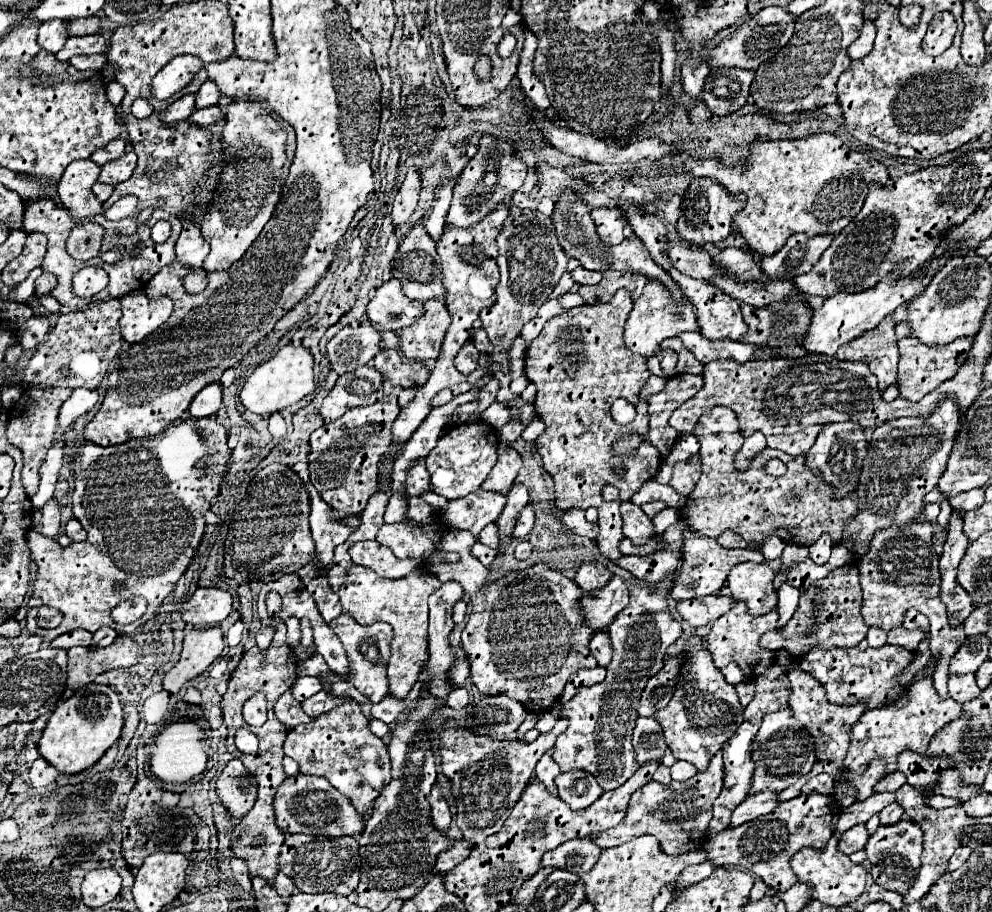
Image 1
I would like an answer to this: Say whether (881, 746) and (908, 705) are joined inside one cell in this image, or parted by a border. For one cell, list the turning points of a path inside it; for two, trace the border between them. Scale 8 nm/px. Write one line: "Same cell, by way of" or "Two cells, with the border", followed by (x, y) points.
Same cell, by way of (890, 742)

